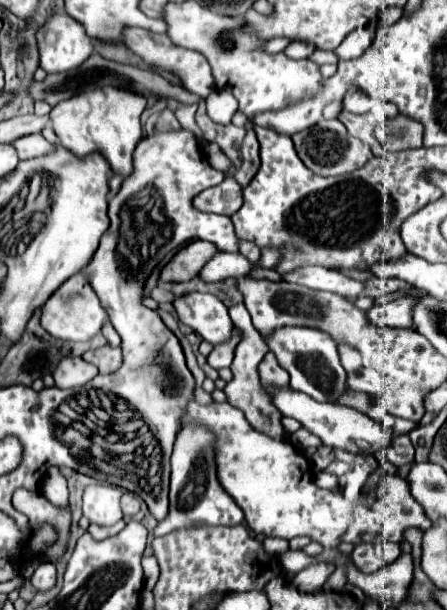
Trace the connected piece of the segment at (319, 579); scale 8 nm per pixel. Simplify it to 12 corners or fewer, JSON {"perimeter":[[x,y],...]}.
{"perimeter":[[314,563],[294,577],[292,587],[320,591],[334,567]]}

